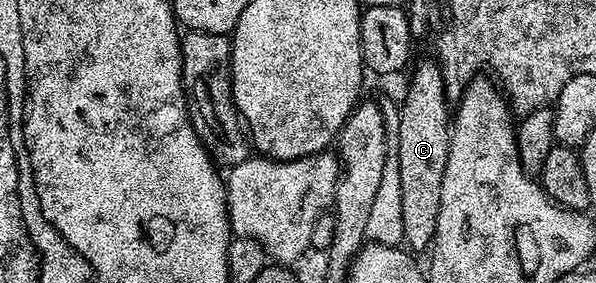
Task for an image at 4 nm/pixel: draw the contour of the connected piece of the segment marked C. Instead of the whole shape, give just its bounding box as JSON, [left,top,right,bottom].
[394,60,452,250]

